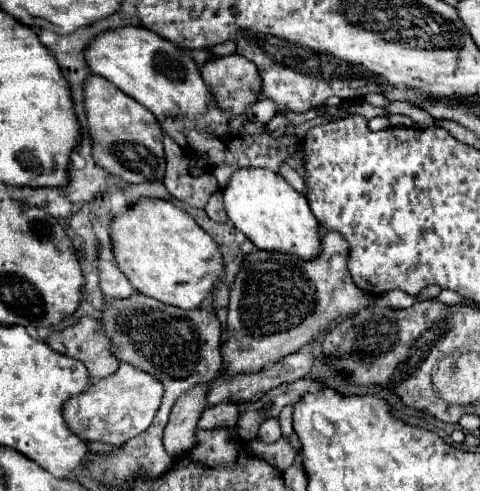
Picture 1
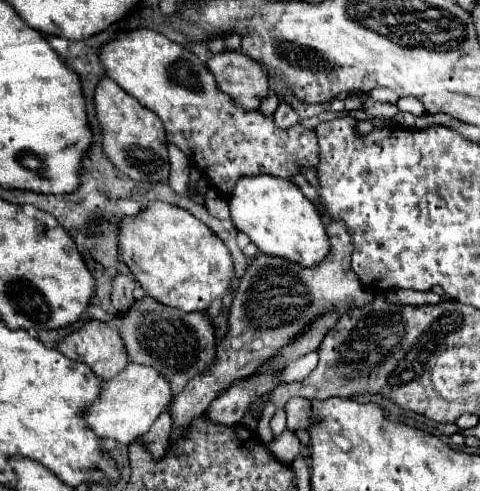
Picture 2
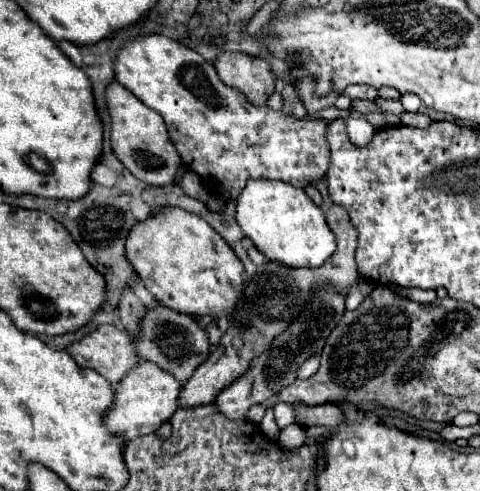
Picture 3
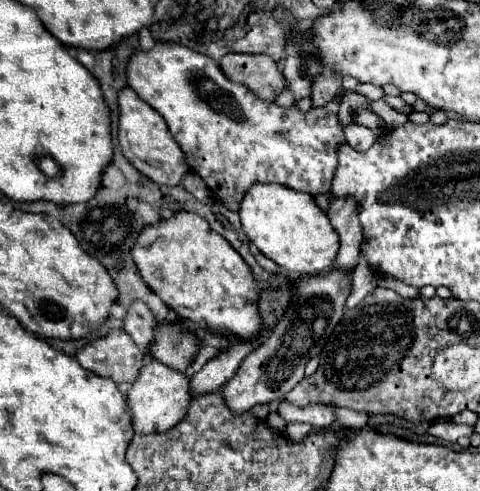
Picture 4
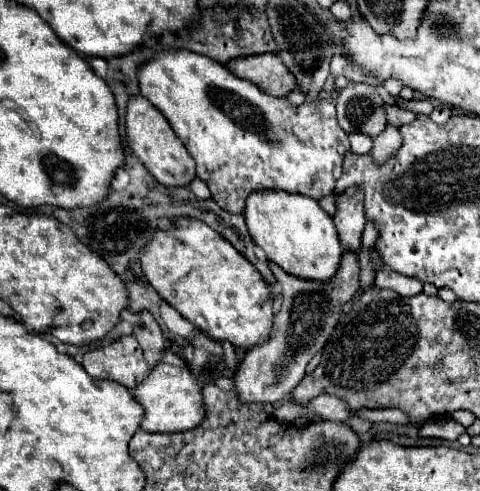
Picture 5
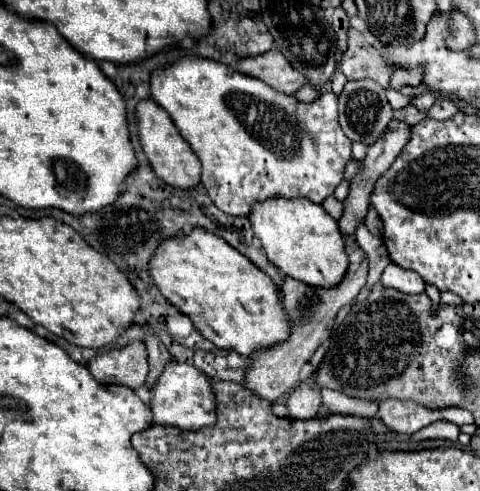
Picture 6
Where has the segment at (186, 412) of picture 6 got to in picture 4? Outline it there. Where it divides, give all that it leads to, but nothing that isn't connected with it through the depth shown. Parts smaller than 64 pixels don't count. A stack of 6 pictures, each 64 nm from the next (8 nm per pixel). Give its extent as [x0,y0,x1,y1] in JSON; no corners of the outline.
[126,360,190,434]

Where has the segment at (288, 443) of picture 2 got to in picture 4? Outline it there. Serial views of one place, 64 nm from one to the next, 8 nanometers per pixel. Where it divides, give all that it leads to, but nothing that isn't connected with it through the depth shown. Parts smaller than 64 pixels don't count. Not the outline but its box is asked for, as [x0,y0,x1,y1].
[284,422,312,442]

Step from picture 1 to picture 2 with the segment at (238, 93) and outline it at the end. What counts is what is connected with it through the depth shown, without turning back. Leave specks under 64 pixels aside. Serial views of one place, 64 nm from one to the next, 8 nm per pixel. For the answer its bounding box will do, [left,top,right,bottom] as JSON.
[208,52,268,110]

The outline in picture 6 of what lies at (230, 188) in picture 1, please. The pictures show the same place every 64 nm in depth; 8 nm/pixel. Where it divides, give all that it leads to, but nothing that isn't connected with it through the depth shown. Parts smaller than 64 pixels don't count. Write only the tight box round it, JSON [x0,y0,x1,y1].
[248,198,348,288]

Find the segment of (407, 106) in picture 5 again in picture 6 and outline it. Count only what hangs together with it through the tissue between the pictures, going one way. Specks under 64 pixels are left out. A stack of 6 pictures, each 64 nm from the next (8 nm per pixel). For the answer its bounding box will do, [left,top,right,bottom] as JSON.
[410,90,434,112]

